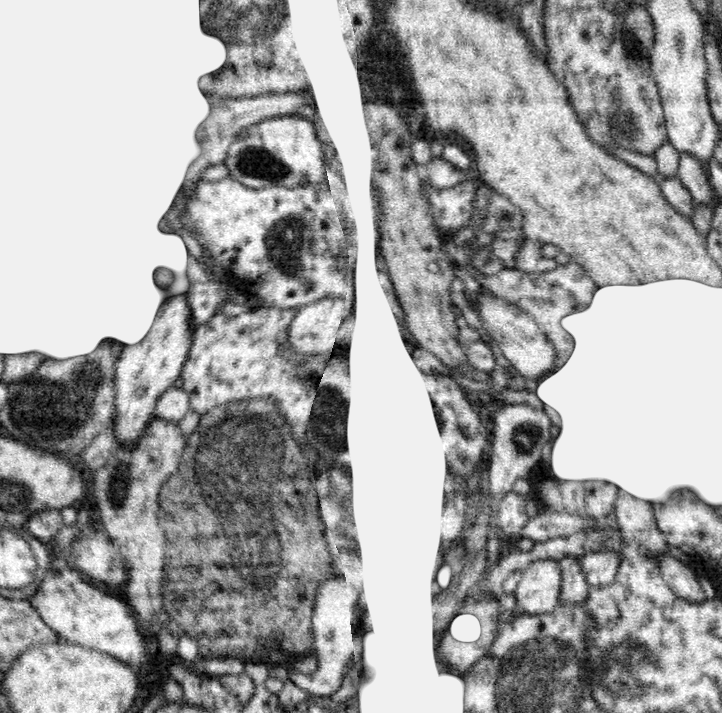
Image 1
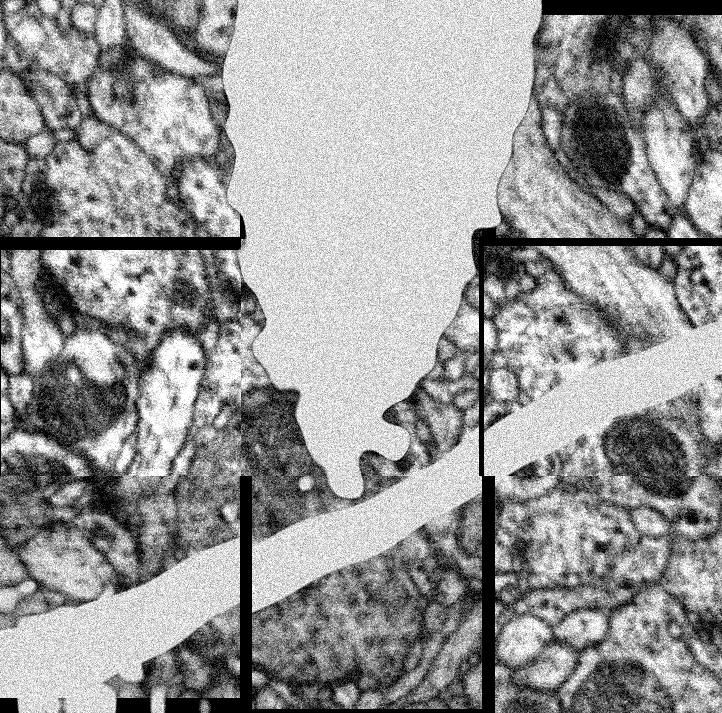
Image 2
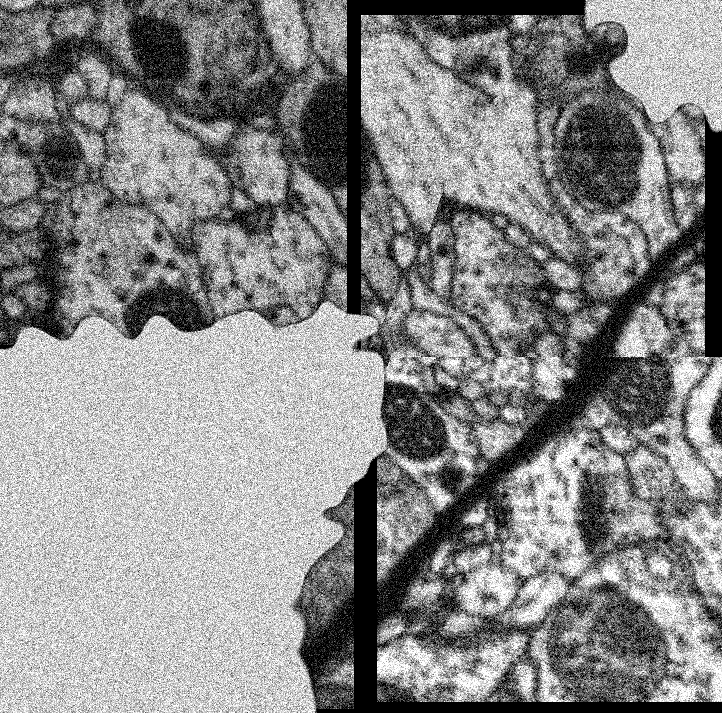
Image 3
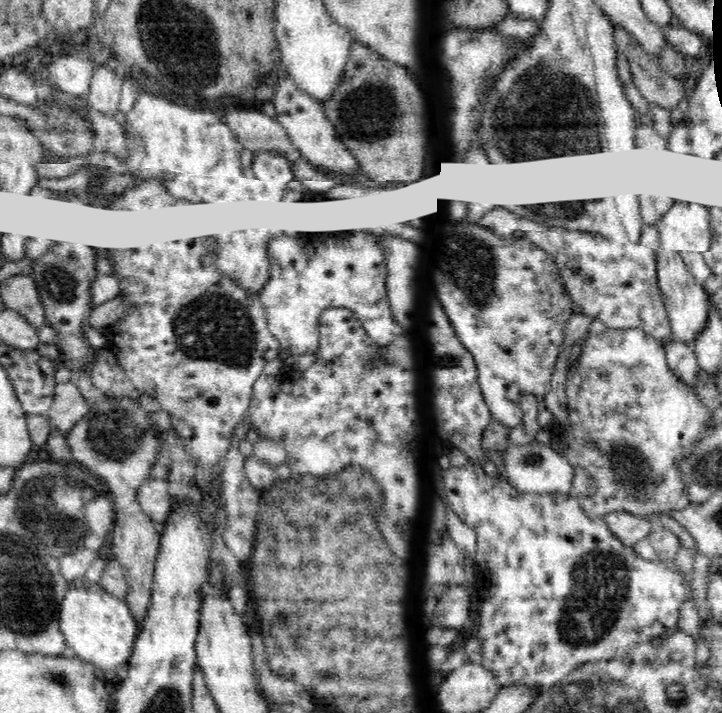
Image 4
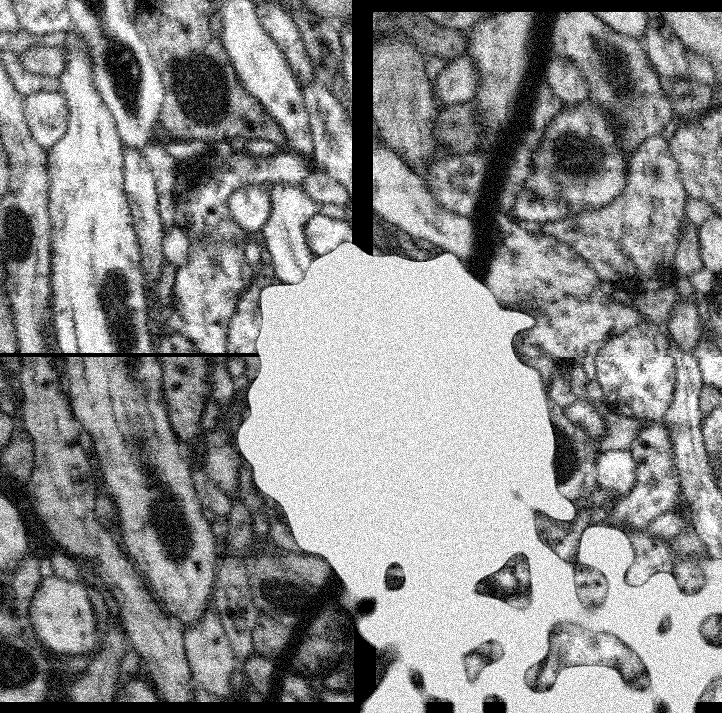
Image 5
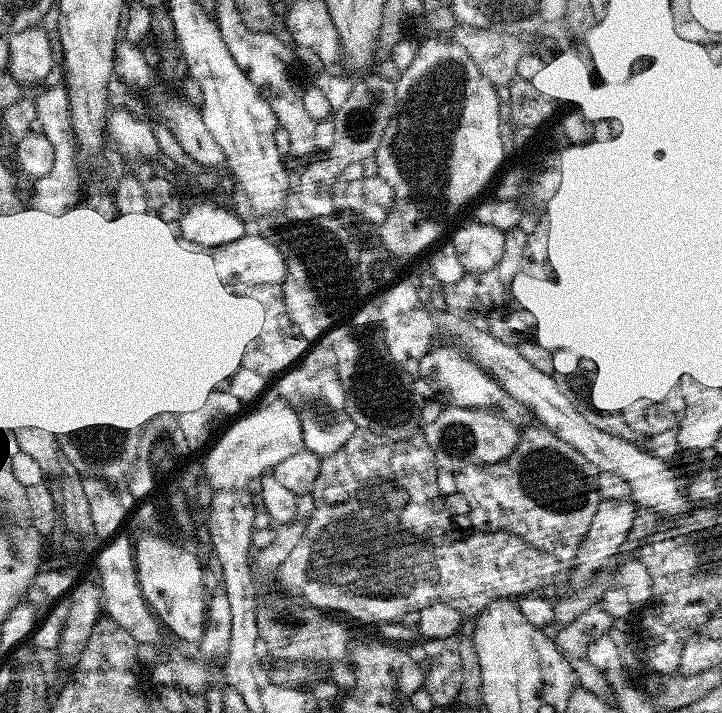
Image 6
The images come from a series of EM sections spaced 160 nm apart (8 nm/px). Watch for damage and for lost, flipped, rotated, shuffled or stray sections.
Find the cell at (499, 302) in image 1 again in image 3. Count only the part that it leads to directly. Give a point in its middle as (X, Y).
(438, 336)

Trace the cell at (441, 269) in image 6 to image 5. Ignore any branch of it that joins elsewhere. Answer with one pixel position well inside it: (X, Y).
(346, 151)

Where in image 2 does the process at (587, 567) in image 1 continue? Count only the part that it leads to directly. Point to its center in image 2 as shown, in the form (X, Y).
(582, 629)

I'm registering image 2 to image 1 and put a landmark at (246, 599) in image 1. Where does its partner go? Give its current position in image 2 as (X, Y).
(291, 602)

